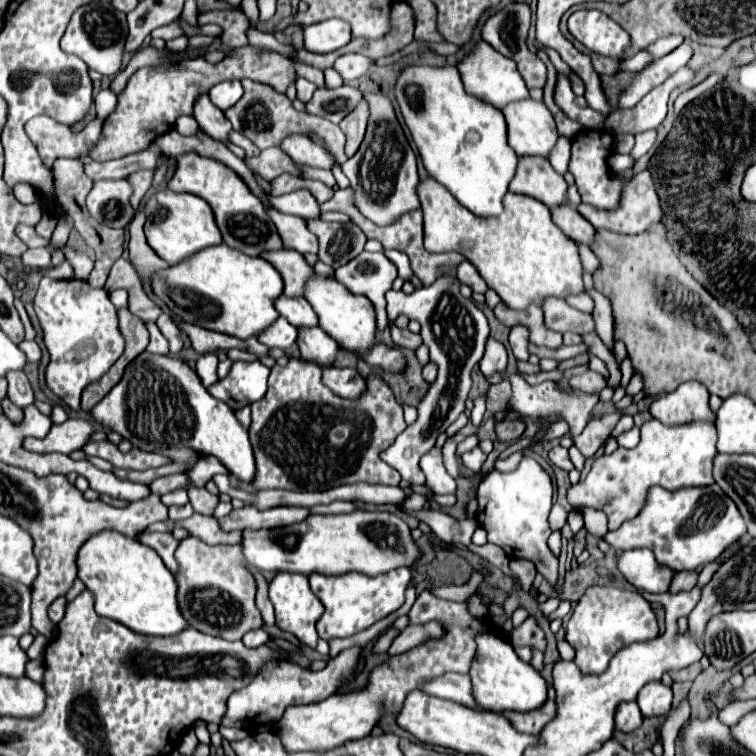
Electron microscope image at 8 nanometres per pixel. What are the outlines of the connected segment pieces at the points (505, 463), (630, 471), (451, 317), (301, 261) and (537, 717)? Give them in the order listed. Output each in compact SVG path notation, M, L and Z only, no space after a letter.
M524 449L515 452L515 454L510 455L506 459L496 460L494 464L495 468L500 472L511 472L515 470L523 458L523 451Z
M649 420L641 426L641 442L635 448L617 448L609 456L599 456L593 462L587 478L567 488L567 500L573 510L587 506L605 512L609 520L609 530L617 530L625 520L637 516L639 508L643 508L643 502L647 500L647 492L651 486L679 490L687 486L711 484L711 466L713 456L717 454L715 442L717 432L711 424L695 422L665 426L659 420Z
M441 276L431 286L417 288L413 294L389 290L385 300L389 322L393 322L399 314L405 314L409 320L417 320L421 324L423 344L429 348L431 362L439 366L435 382L429 386L427 394L417 404L417 420L407 426L385 452L381 452L383 462L395 468L403 480L407 480L409 484L423 486L425 476L419 468L419 460L431 448L435 448L437 436L443 434L447 426L453 424L457 416L465 410L465 400L471 388L471 370L485 352L483 348L489 336L489 322L473 300L461 296L459 280L453 276Z
M281 248L279 252L263 252L261 256L269 264L279 270L283 276L283 294L287 296L301 296L305 282L313 274L313 268L305 262L305 258L289 248Z
M549 688L547 704L543 704L543 708L537 708L535 712L499 712L499 714L507 716L507 720L515 722L517 732L539 734L541 728L555 716L555 690Z

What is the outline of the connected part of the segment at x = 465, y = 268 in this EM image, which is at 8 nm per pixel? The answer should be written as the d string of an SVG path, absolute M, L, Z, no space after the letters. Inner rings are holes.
M463 260L461 264L459 264L459 268L457 268L457 278L463 282L463 284L467 284L473 292L487 292L487 284L485 284L485 280L479 276L479 272L477 272L477 268L471 264L471 262L467 262L467 260Z

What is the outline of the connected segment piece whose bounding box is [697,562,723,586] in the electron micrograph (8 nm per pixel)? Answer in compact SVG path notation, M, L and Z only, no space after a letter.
M711 562L711 564L707 564L707 566L701 570L701 574L699 574L699 582L697 582L697 586L705 586L705 584L711 580L711 576L719 570L721 564L723 564L723 562Z

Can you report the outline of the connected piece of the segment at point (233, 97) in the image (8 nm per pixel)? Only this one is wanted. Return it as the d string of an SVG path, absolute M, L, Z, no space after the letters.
M237 80L215 84L215 86L209 90L211 102L213 102L217 108L221 108L221 110L231 108L241 96L243 96L243 88L241 88L241 82L237 82Z

